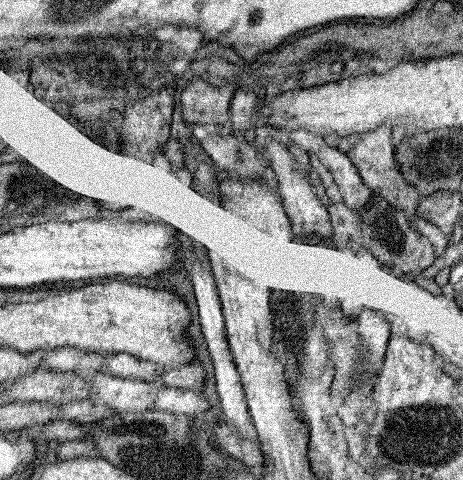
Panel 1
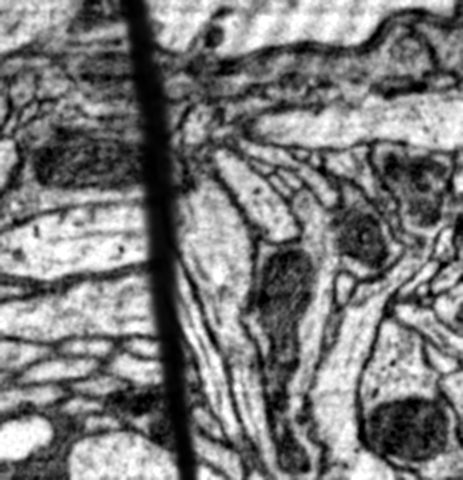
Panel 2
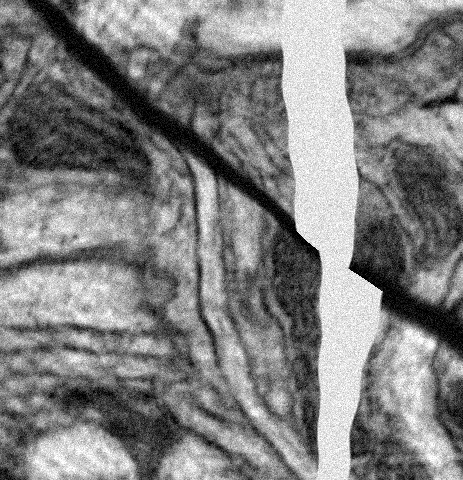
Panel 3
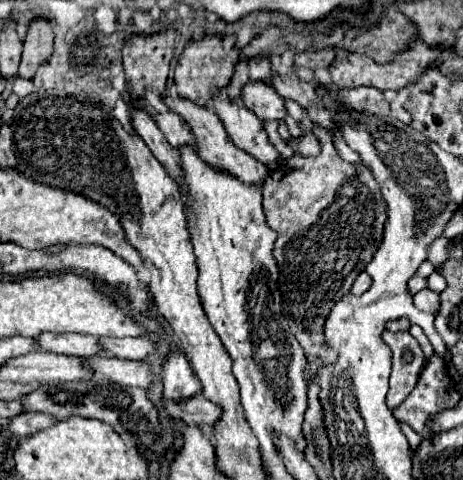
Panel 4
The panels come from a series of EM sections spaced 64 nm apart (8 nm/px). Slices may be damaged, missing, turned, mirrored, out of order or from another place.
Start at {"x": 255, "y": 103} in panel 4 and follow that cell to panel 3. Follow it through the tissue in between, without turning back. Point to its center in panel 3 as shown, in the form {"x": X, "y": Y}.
{"x": 236, "y": 135}

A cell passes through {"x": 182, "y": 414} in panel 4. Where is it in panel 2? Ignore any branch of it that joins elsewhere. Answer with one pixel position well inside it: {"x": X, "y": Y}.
{"x": 205, "y": 420}

